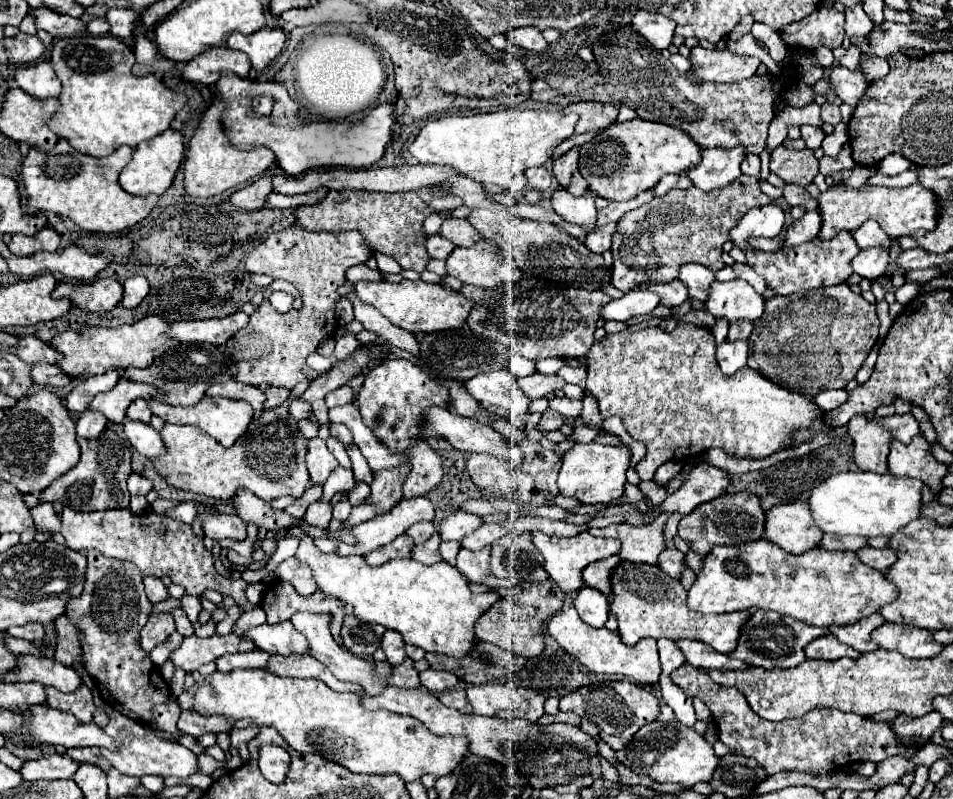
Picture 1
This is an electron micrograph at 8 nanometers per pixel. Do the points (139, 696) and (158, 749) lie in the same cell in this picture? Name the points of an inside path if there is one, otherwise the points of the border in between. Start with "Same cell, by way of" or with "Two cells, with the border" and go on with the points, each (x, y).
Two cells, with the border (108, 705), (114, 708), (114, 710), (120, 711), (120, 714), (133, 718), (136, 722), (151, 728), (152, 732), (161, 739), (179, 743)

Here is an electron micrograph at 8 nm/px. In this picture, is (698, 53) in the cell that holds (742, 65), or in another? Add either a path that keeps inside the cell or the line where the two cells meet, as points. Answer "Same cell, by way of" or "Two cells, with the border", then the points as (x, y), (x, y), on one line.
Same cell, by way of (707, 59)

